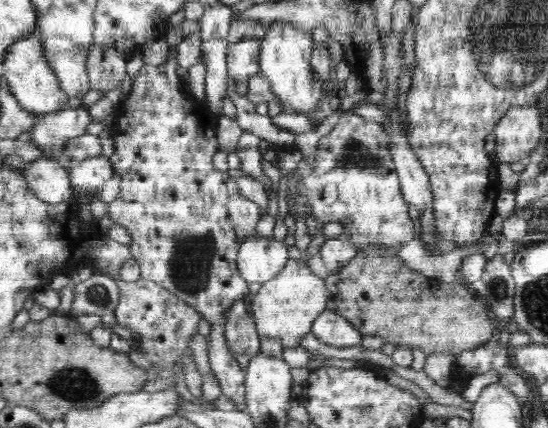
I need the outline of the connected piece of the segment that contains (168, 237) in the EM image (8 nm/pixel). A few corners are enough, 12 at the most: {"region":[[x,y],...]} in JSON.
{"region":[[176,51],[119,107],[107,214],[141,277],[210,324],[211,371],[246,412],[224,338],[248,299],[257,203],[219,170],[219,117]]}

